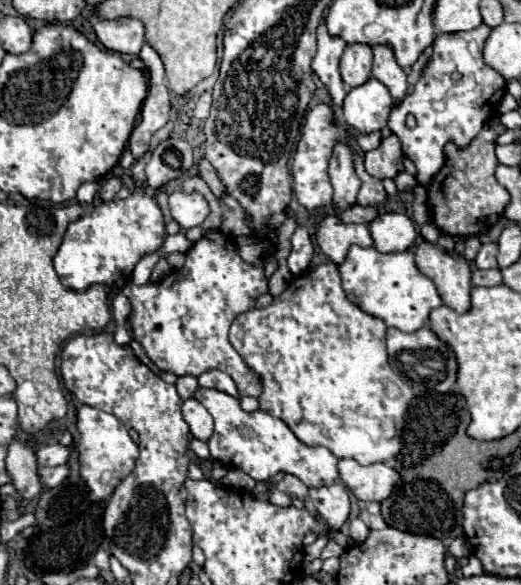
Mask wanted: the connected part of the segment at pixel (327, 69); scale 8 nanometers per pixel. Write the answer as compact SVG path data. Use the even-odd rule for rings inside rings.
M322 21L318 27L318 51L316 51L316 57L312 61L312 71L326 85L330 99L332 99L332 105L336 105L336 107L342 105L344 97L350 91L344 85L344 81L340 79L340 71L338 71L338 61L340 61L344 47L346 47L346 43L340 37L328 35L324 21Z

